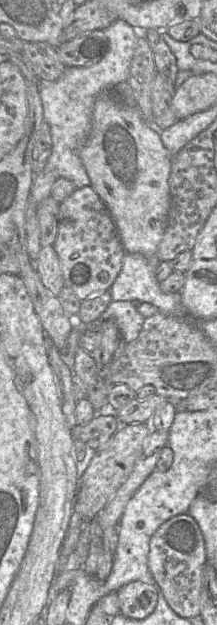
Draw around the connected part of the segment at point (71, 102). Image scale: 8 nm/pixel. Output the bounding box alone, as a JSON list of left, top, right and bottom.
[38,18,148,189]

